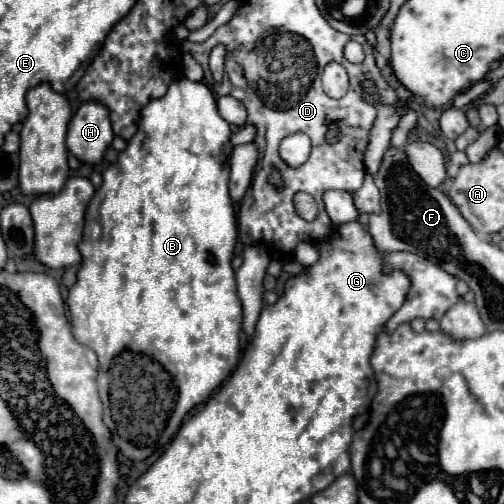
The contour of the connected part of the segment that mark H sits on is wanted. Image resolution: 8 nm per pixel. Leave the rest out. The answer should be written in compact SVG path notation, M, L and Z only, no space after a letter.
M97 100L83 102L69 122L67 148L81 162L97 164L103 160L107 146L113 140L109 108Z

